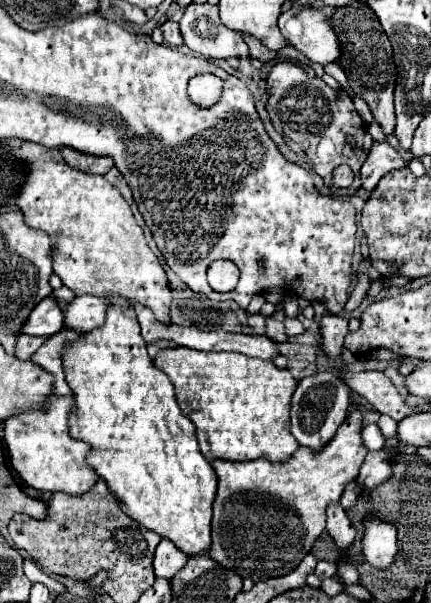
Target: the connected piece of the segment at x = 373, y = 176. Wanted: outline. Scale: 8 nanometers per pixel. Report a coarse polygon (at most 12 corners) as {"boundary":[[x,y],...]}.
{"boundary":[[373,141],[361,167],[361,183],[371,191],[385,173],[405,161],[387,141]]}

